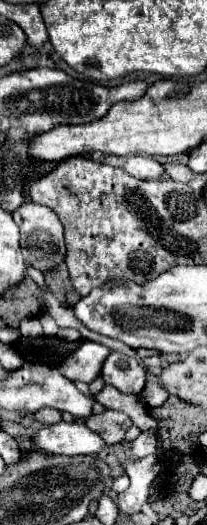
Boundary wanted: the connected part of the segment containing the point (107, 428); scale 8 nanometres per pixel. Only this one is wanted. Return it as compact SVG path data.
M103 410L101 414L93 414L85 420L85 424L101 434L107 446L121 442L125 432L133 426L131 418L119 410Z

